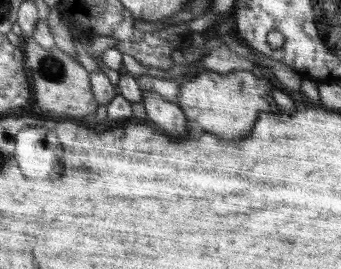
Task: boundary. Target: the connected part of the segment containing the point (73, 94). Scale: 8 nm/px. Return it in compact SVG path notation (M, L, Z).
M31 39L27 40L24 57L26 67L31 68L31 77L33 77L35 95L32 103L35 107L57 111L57 115L65 113L71 115L71 118L96 113L98 103L91 91L90 74L78 61L67 57L56 46L49 50L43 49Z

